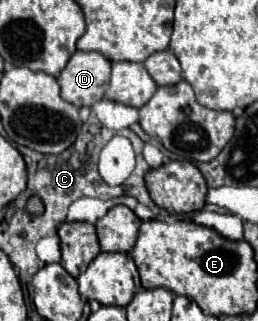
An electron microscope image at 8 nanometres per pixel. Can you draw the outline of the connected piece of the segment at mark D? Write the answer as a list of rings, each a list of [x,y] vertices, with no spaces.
[[[77,50],[57,80],[61,86],[61,96],[81,108],[103,100],[109,86],[109,76],[111,62],[103,54]]]

